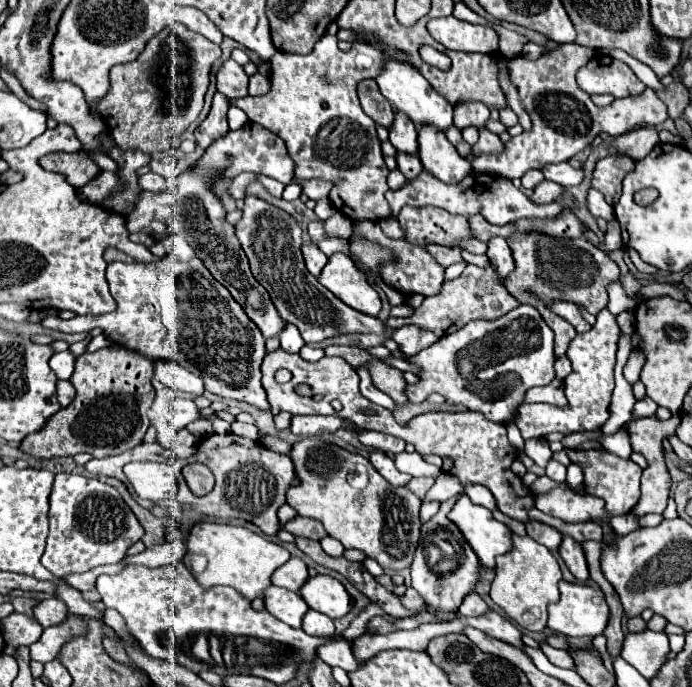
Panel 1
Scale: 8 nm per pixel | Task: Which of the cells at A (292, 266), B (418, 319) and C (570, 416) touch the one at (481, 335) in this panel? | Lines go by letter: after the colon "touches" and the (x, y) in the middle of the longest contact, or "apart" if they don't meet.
A: touches (424, 348)
B: touches (480, 319)
C: touches (517, 411)

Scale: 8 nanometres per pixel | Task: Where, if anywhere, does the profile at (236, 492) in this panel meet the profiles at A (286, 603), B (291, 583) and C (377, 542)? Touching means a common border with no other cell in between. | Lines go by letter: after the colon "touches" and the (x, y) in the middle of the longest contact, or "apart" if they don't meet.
A: apart
B: apart
C: touches (293, 465)

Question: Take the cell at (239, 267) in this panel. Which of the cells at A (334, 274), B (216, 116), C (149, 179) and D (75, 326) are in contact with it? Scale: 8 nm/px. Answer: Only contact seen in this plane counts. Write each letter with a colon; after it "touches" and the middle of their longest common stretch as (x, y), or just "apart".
A: apart
B: touches (217, 139)
C: touches (153, 191)
D: touches (232, 296)

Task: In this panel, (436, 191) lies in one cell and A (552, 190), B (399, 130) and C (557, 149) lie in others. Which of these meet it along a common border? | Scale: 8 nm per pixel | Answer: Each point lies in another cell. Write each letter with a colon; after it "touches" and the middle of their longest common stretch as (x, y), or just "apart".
A: touches (541, 203)
B: apart
C: touches (483, 173)

